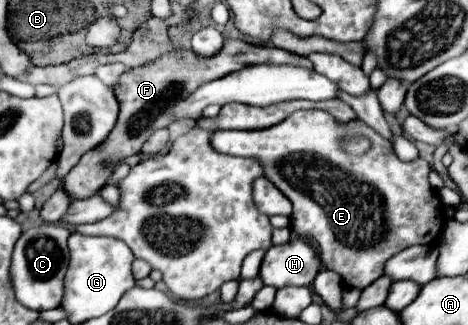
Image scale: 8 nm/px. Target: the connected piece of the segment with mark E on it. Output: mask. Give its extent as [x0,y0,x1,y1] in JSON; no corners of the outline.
[212,109,442,291]

